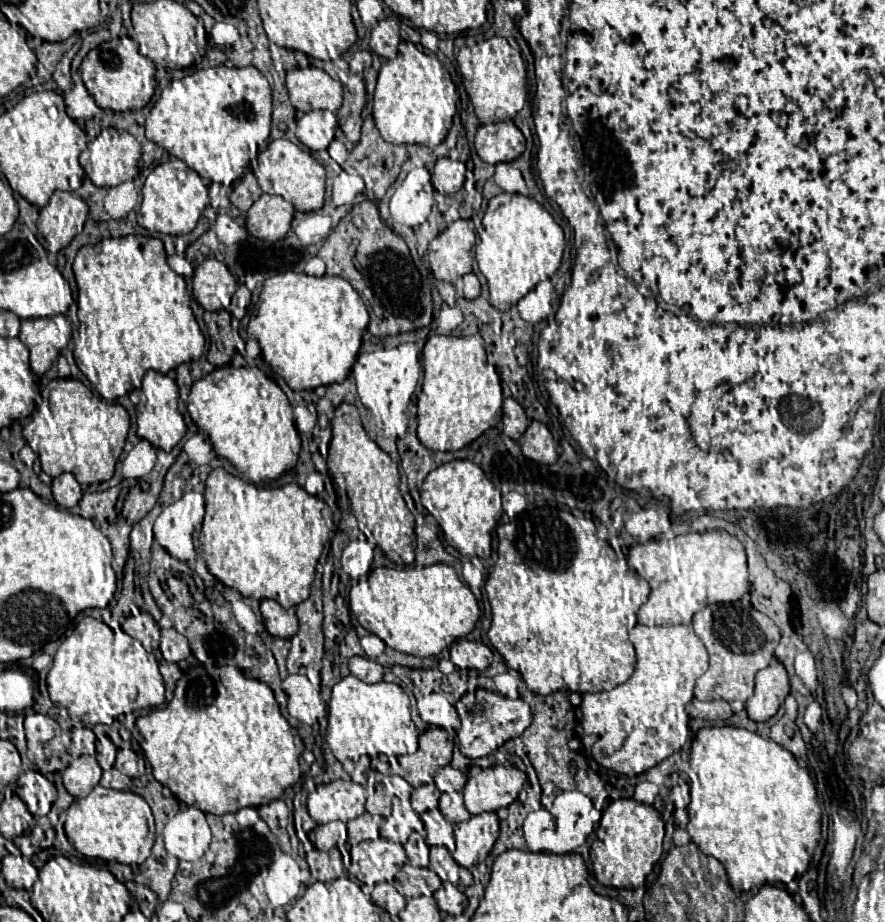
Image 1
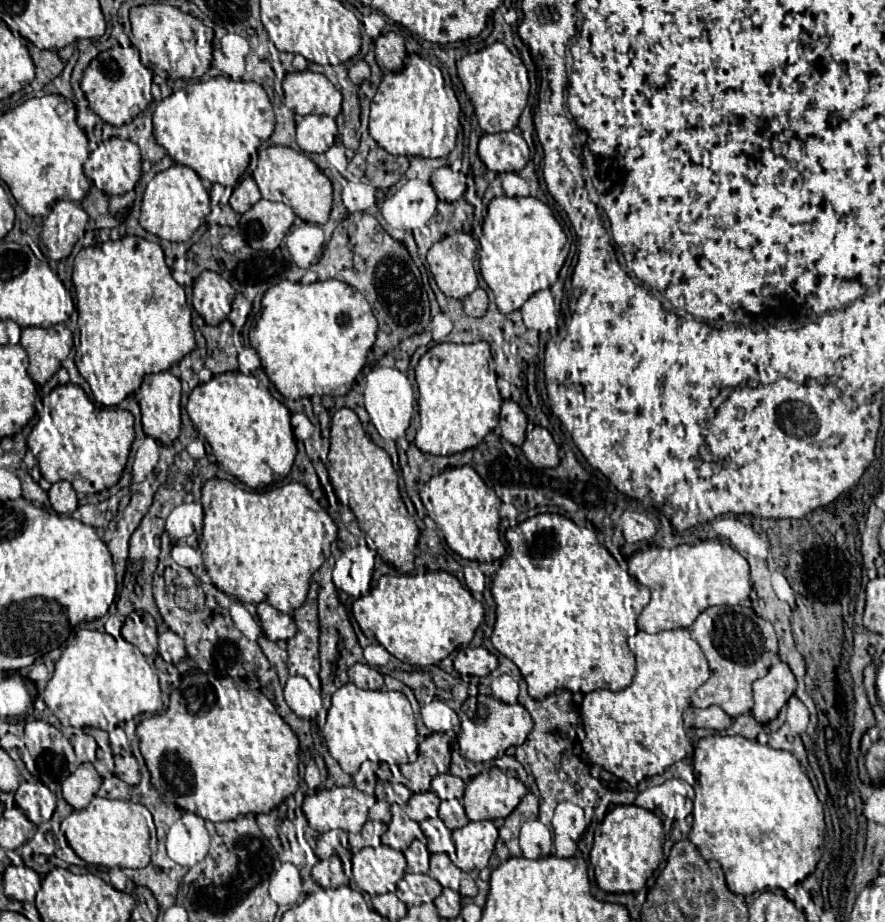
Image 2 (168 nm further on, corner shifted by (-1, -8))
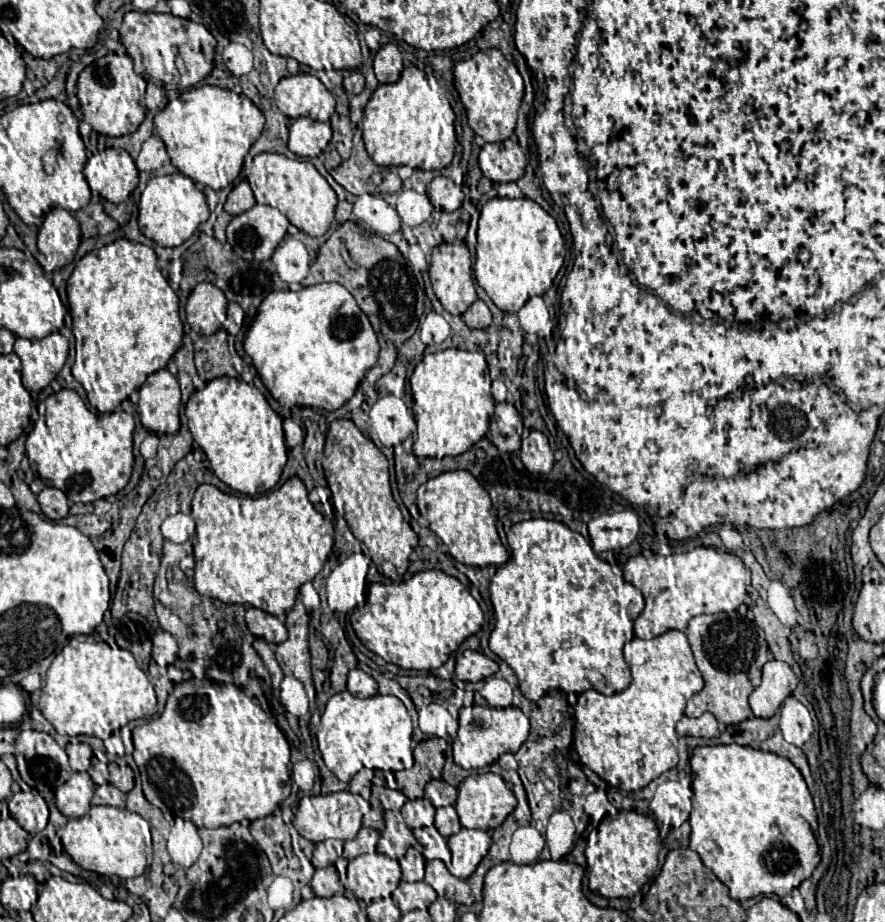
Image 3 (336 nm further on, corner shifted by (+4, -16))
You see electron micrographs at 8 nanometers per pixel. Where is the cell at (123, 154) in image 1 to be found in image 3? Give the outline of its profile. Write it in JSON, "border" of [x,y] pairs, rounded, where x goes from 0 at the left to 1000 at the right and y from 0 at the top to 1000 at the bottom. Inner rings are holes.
{"border":[[[121,161],[105,167],[94,184],[101,204],[123,219],[139,219],[153,206],[157,193],[150,171],[141,163]]]}

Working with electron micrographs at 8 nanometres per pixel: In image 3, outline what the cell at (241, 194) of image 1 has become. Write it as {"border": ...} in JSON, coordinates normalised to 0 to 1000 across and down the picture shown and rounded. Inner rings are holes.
{"border":[[[270,195],[263,206],[259,208],[256,213],[256,219],[254,219],[254,228],[261,232],[261,234],[268,234],[272,230],[279,230],[281,226],[288,223],[288,213],[286,213],[286,206],[281,204],[281,197],[279,195]]]}

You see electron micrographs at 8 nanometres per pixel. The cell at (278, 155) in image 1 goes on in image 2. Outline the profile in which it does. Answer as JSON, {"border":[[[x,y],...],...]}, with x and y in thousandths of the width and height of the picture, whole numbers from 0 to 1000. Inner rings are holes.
{"border":[[[323,158],[296,161],[292,167],[292,182],[287,187],[287,195],[298,217],[321,219],[341,239],[368,243],[375,228],[375,200],[346,167]]]}

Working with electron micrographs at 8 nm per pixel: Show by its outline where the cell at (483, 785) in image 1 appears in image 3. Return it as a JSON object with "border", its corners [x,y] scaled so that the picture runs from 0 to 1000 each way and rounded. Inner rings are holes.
{"border":[[[548,837],[548,839],[532,839],[530,844],[525,844],[519,850],[519,861],[516,861],[516,870],[514,870],[514,879],[519,883],[521,896],[525,898],[544,898],[544,900],[555,900],[568,894],[568,889],[580,881],[580,876],[584,874],[582,861],[571,852],[568,844],[564,839],[557,837]]]}

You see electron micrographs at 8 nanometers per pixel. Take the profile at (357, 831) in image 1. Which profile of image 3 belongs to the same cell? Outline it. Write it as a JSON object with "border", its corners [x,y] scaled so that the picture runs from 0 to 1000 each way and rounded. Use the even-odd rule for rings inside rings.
{"border":[[[409,897],[403,907],[395,914],[389,914],[386,928],[392,932],[393,936],[408,926],[421,926],[426,923],[426,914],[429,909],[427,901],[420,898]]]}

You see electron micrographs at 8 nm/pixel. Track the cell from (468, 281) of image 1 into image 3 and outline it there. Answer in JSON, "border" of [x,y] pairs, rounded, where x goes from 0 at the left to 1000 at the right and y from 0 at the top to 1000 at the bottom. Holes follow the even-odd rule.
{"border":[[[537,325],[530,336],[523,341],[523,347],[530,356],[541,356],[548,358],[555,354],[555,338],[546,325]]]}

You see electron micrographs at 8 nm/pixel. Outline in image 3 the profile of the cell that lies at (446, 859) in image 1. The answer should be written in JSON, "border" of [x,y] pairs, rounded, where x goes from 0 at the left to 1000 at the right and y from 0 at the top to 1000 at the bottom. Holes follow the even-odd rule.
{"border":[[[498,933],[482,934],[479,957],[489,961],[495,972],[525,983],[534,980],[534,970],[532,963],[528,961],[528,956],[507,948],[507,944]]]}

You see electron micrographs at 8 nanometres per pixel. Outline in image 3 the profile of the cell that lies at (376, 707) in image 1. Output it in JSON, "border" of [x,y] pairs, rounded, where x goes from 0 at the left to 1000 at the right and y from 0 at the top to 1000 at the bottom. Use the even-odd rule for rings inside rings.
{"border":[[[392,748],[379,753],[369,761],[369,768],[367,768],[365,777],[363,777],[363,785],[360,785],[360,792],[358,792],[358,807],[360,807],[363,820],[367,824],[367,831],[385,848],[394,848],[406,837],[406,833],[424,833],[420,846],[421,857],[429,858],[428,868],[432,875],[435,879],[443,879],[440,867],[435,861],[436,855],[441,855],[436,851],[434,838],[438,836],[452,837],[467,831],[467,812],[470,811],[472,806],[469,806],[466,800],[467,791],[464,781],[464,777],[460,774],[458,764],[451,757],[446,757],[446,755],[424,753],[419,757],[403,757],[403,755],[394,753]]]}

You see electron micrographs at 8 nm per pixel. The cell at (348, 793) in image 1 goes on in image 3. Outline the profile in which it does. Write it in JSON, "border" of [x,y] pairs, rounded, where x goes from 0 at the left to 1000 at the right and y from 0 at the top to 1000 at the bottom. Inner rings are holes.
{"border":[[[379,859],[379,861],[367,861],[367,863],[345,863],[338,870],[338,876],[331,887],[331,896],[336,902],[351,911],[351,913],[363,913],[372,909],[381,911],[399,911],[409,897],[409,888],[414,881],[417,881],[419,873],[405,861],[397,859]]]}

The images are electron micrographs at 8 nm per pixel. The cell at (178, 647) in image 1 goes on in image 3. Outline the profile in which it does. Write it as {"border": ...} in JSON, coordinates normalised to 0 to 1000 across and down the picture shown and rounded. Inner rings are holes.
{"border":[[[177,683],[173,688],[173,716],[180,722],[191,722],[195,720],[200,714],[200,694],[186,685],[186,683]]]}

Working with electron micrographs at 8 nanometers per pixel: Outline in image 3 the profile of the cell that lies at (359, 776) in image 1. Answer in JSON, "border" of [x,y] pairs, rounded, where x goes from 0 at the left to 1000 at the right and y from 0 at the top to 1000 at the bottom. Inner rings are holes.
{"border":[[[409,833],[395,847],[394,856],[400,861],[408,862],[412,868],[419,863],[419,845],[423,841],[420,835]]]}

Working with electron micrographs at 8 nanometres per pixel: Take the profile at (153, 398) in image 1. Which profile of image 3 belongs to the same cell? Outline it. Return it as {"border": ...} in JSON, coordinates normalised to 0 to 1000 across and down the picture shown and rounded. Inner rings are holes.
{"border":[[[189,399],[171,406],[157,423],[155,449],[168,469],[198,471],[202,466],[202,440],[202,414]]]}

